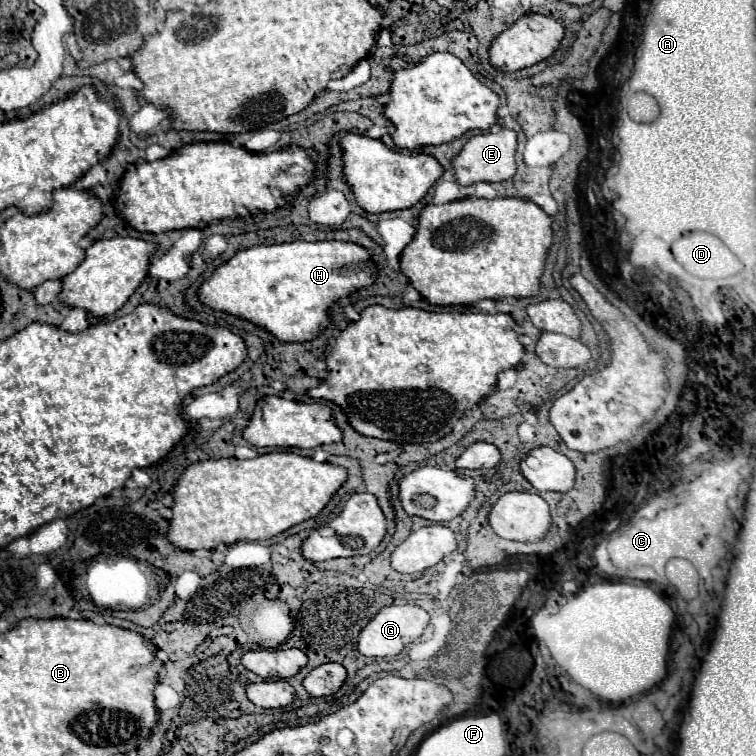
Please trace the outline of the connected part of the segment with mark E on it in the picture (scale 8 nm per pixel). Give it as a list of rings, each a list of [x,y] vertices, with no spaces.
[[[495,128],[487,134],[471,136],[461,152],[451,160],[455,178],[461,186],[471,186],[477,182],[503,182],[515,174],[515,148],[517,148],[517,134],[513,130]]]

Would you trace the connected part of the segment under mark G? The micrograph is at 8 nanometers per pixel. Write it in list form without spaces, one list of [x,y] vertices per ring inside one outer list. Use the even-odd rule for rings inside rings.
[[[385,606],[381,608],[371,620],[369,624],[359,632],[359,642],[357,642],[357,650],[363,656],[371,656],[371,658],[385,658],[385,656],[395,656],[399,654],[407,644],[415,642],[425,626],[429,624],[429,614],[419,608],[419,606]]]

